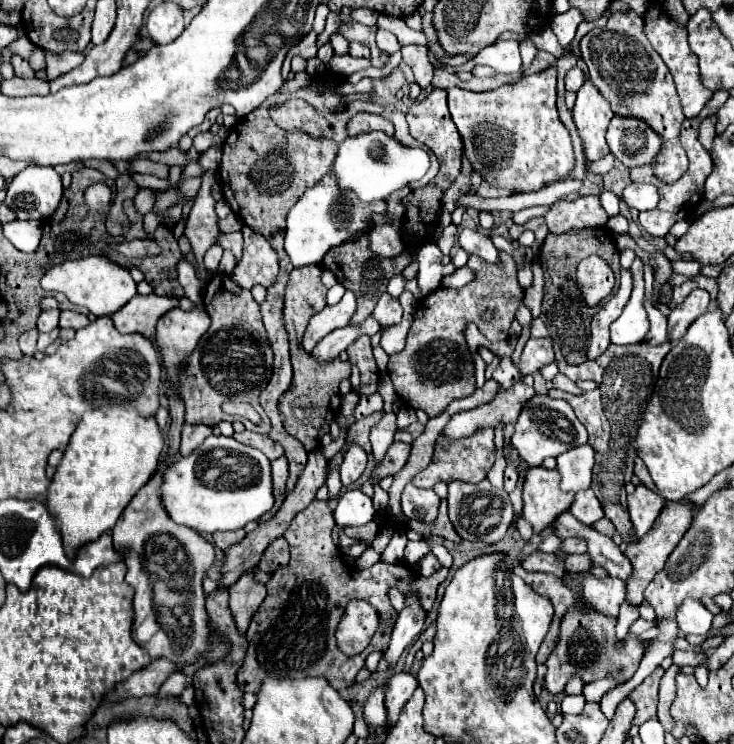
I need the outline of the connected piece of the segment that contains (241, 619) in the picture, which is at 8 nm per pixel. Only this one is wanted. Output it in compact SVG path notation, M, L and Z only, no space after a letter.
M244 573L240 581L228 587L228 593L230 593L228 605L230 605L232 617L236 619L234 623L240 629L240 633L246 633L254 613L258 611L258 607L266 597L266 587L254 583L252 573Z

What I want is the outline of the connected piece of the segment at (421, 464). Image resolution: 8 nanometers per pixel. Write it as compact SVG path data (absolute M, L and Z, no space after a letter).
M442 413L440 417L430 419L428 425L426 425L426 429L424 429L424 433L422 433L418 439L414 439L414 443L412 443L412 455L410 455L408 463L394 475L394 483L392 483L390 491L388 491L388 495L390 495L390 505L388 505L388 509L392 511L394 517L402 515L402 513L400 513L400 493L402 493L404 485L410 483L416 473L420 473L424 467L428 467L428 463L430 463L430 459L432 459L432 453L434 453L436 439L438 439L438 435L442 433L442 429L444 429L444 425L448 423L450 417L452 417L452 415Z

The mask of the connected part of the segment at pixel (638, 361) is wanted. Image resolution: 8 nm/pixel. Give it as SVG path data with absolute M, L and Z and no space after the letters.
M646 341L618 347L610 345L602 357L596 357L594 361L580 365L568 365L563 358L560 347L553 342L555 360L558 361L560 373L571 380L596 381L598 387L594 391L588 391L584 395L570 395L558 389L550 389L548 395L554 399L564 399L574 409L580 423L588 429L590 435L590 447L596 451L596 465L594 465L594 481L592 491L596 493L598 501L604 507L604 515L614 523L616 531L622 535L624 543L628 543L628 535L634 535L628 507L626 507L626 491L624 485L630 483L634 475L634 459L638 451L634 449L634 437L638 433L638 425L642 421L642 413L646 409L646 403L654 391L656 371L660 369L664 357L670 351L670 343L652 347Z

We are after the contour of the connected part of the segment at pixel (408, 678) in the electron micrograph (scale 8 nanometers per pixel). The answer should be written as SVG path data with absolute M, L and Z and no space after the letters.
M396 673L390 677L386 691L386 707L388 707L388 725L392 727L398 721L398 713L402 705L412 697L418 687L418 677L410 673Z

